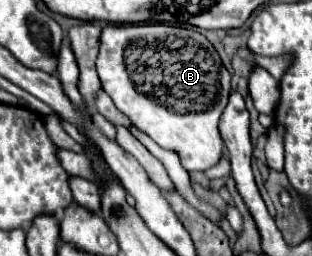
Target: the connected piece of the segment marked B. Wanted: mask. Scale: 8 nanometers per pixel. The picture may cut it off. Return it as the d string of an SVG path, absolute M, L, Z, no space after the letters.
M144 23L124 27L104 27L100 37L100 55L96 59L102 89L112 97L116 107L130 117L130 121L150 135L160 147L176 151L188 172L206 171L220 161L224 143L218 133L218 119L228 103L230 73L226 73L218 53L210 41L192 29L166 23Z

